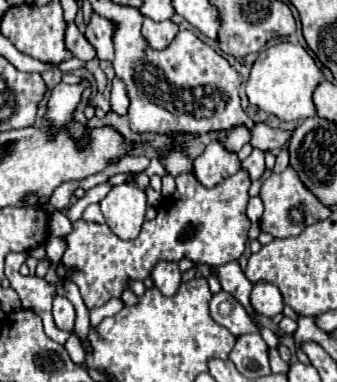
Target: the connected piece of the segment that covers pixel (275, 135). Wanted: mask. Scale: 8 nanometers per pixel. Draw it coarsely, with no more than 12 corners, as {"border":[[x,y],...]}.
{"border":[[255,124],[251,144],[263,152],[283,148],[293,134]]}

